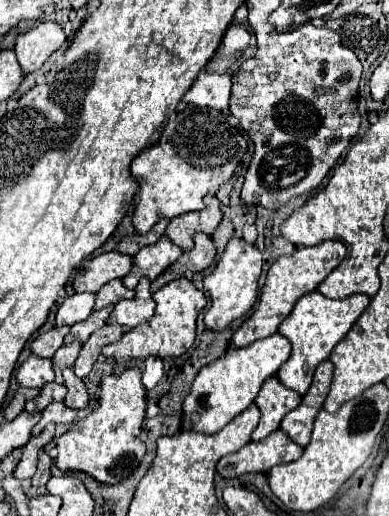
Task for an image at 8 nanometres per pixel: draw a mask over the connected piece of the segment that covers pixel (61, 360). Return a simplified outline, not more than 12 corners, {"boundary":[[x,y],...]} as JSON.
{"boundary":[[72,342],[54,354],[56,382],[62,384],[62,370],[74,366],[80,342]]}

